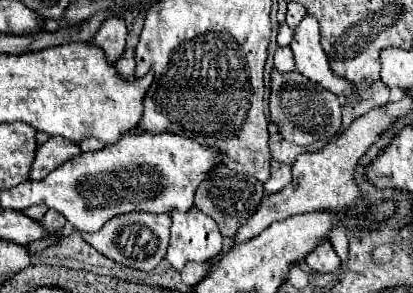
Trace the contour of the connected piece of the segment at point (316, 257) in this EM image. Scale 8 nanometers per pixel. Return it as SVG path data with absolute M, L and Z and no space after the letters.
M321 243L321 247L317 247L317 251L311 251L305 261L317 273L335 273L341 267L341 261L331 243Z

